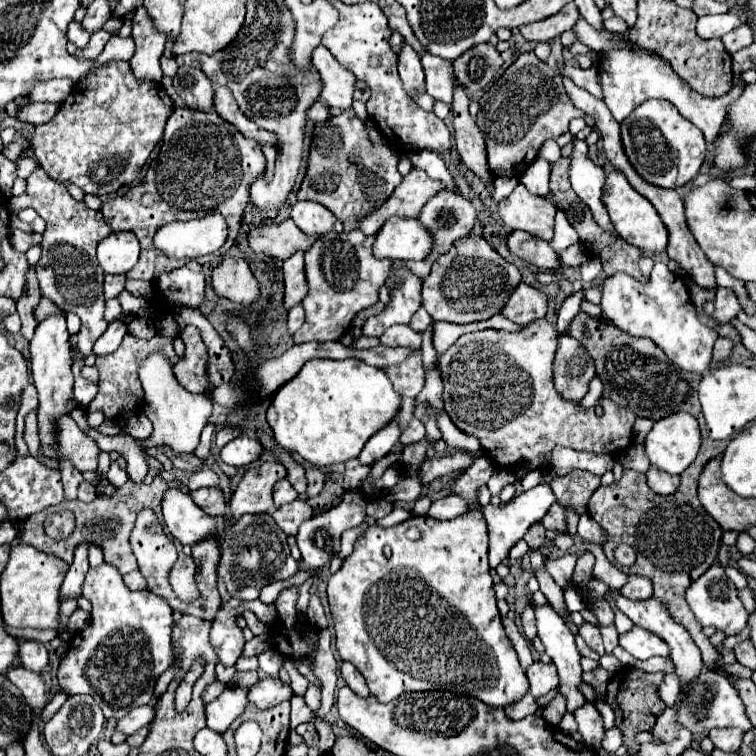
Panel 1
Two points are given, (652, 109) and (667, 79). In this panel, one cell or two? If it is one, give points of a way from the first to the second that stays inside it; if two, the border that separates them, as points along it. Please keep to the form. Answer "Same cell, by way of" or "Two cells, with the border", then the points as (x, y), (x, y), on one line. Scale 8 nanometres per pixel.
Two cells, with the border (627, 119), (627, 116), (629, 116), (631, 112), (634, 112), (635, 108), (641, 106), (643, 102), (652, 99), (663, 99), (672, 102), (681, 114)

